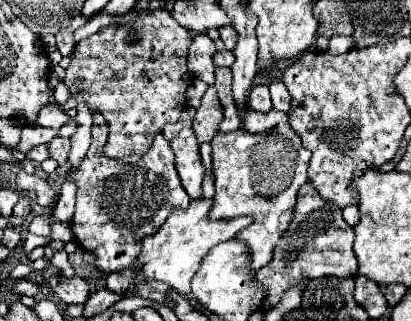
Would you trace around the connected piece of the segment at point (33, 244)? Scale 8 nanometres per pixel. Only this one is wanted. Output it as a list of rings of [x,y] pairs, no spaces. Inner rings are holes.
[[[29,233],[22,246],[23,253],[28,255],[34,248],[45,246],[52,241],[53,239],[51,236],[43,237]]]

